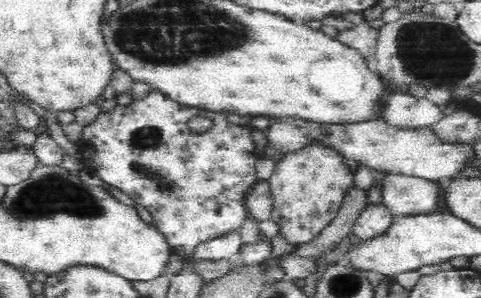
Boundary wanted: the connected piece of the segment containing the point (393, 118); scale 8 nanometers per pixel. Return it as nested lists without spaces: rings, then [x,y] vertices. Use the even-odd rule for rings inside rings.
[[[402,89],[396,90],[387,104],[386,114],[382,118],[388,124],[400,128],[431,127],[438,122],[444,113],[442,106],[438,106],[429,99],[416,98]]]

